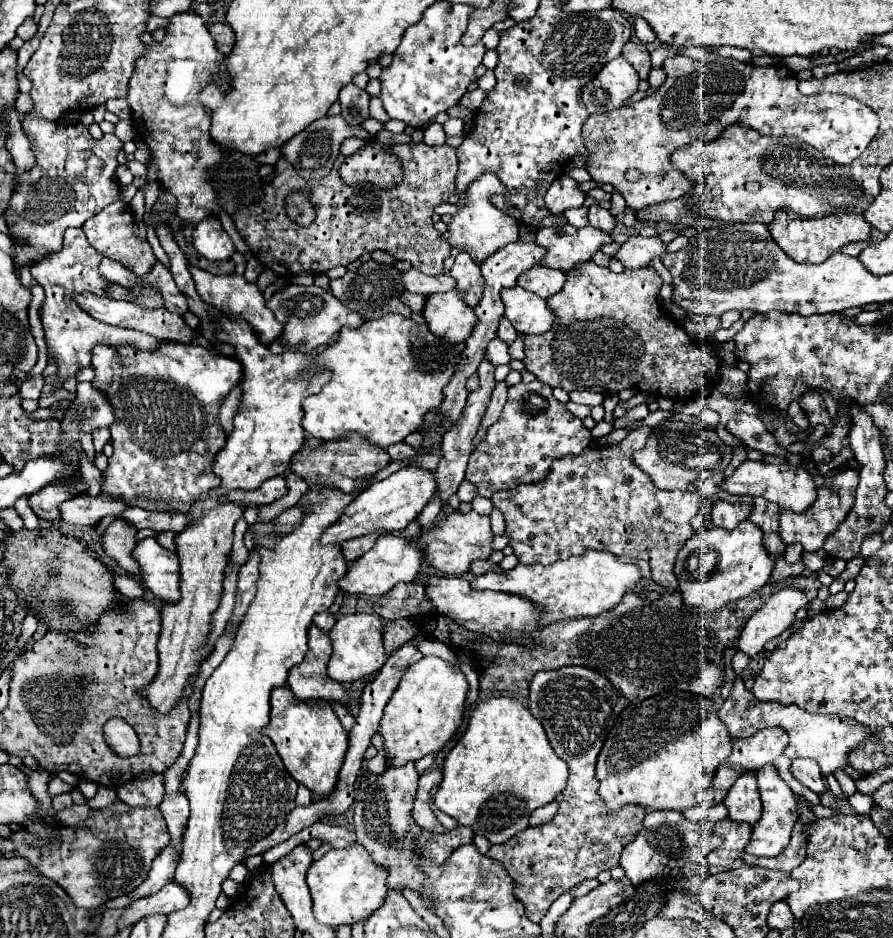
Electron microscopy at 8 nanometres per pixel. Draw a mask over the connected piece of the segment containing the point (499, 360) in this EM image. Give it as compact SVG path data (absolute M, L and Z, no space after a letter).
M493 339L493 341L489 343L489 347L487 347L485 357L487 357L487 361L489 361L491 365L495 365L495 367L497 367L497 365L507 365L507 363L511 361L507 349L509 349L507 343L501 343L499 339Z

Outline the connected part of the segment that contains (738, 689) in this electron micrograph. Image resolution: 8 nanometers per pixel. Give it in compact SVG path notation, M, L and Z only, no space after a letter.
M736 649L736 653L732 658L732 667L737 674L733 691L731 691L731 697L717 711L719 719L725 723L725 727L727 727L727 731L729 731L733 741L743 739L743 737L751 737L759 729L765 729L765 727L781 727L789 735L789 743L785 747L785 755L791 757L791 759L795 759L795 757L815 759L819 763L823 775L829 775L835 769L843 769L843 767L849 765L847 757L861 741L873 739L865 727L861 727L861 725L857 725L853 721L841 721L837 715L817 715L817 713L809 713L805 709L799 709L797 705L781 705L781 703L775 703L775 701L759 701L759 699L755 699L755 695L745 689L743 677L740 675L750 661L751 658L749 656L740 649Z

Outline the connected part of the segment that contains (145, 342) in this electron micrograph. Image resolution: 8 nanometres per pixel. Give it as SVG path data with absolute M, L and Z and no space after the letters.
M67 229L63 249L59 253L47 255L43 261L39 261L31 267L33 279L45 289L45 307L43 307L41 321L43 321L45 341L47 341L47 349L49 349L49 359L53 359L57 363L57 367L59 367L57 375L63 379L75 375L77 369L91 365L91 349L97 343L133 345L143 351L153 351L159 343L159 339L155 339L151 335L99 323L91 315L87 315L77 303L73 303L73 293L77 293L77 291L88 291L98 296L106 296L105 287L109 283L97 271L101 259L103 259L103 255L99 255L87 243L87 237L83 235L81 229Z

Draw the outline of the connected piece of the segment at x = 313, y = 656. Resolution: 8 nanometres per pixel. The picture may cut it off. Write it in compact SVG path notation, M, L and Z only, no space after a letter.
M315 623L309 631L309 651L301 665L289 671L289 687L297 699L325 699L325 701L349 701L351 693L341 683L327 675L327 661L331 657L329 635Z

